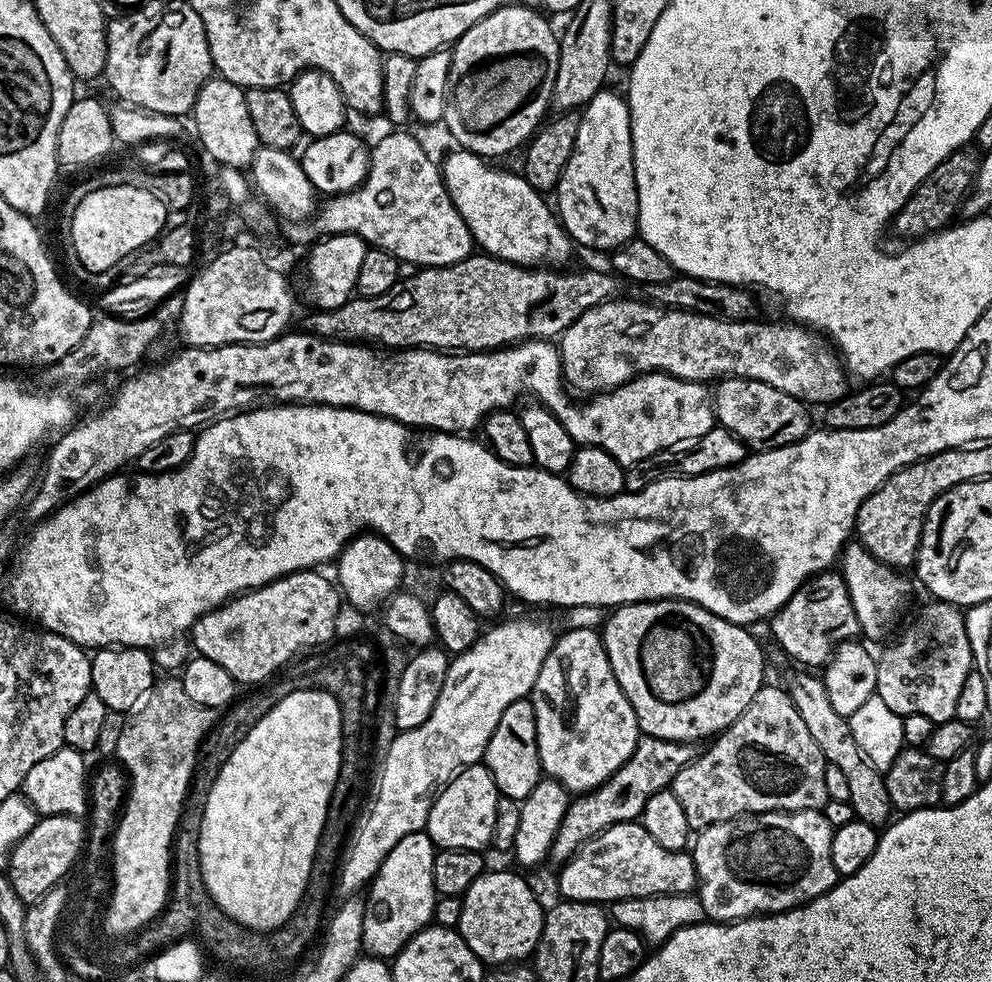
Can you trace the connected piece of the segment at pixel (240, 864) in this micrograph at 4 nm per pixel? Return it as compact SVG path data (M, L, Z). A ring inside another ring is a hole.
M307 686L297 692L281 695L276 705L266 712L262 719L253 726L238 742L234 754L222 766L218 778L212 784L210 794L206 798L204 817L200 823L200 837L198 838L198 854L200 855L200 869L202 882L206 890L212 895L212 901L220 907L234 922L243 928L251 928L253 932L274 932L284 927L284 916L292 912L292 904L296 904L296 896L300 896L300 888L308 884L312 873L312 863L316 857L316 848L320 844L320 836L324 832L326 814L330 806L332 792L342 780L342 765L344 764L344 749L346 747L346 733L344 730L344 715L338 706L335 696L325 692L322 688Z

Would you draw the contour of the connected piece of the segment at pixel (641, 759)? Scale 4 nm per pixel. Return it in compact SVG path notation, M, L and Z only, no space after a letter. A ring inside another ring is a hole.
M641 735L636 743L634 754L618 769L600 788L593 792L577 795L568 805L568 813L562 818L562 826L558 826L558 834L552 840L550 856L557 862L569 860L584 843L604 832L612 824L627 824L639 821L646 801L653 794L665 791L689 762L696 759L698 752L691 743L682 740L663 740L653 736Z

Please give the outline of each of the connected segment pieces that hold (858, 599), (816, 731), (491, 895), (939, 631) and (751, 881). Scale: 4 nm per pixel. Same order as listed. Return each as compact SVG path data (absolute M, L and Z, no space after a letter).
M851 541L845 545L840 555L840 573L850 590L850 598L854 605L855 617L858 618L861 635L874 642L884 639L892 630L896 616L902 606L898 602L906 590L904 582L898 578L897 571L873 558L862 547L859 541Z
M796 670L786 683L786 691L790 702L794 702L794 710L802 718L806 730L810 730L810 738L818 742L818 750L822 750L827 763L838 766L842 774L846 774L846 783L850 789L848 803L852 806L853 817L873 826L884 826L889 823L894 809L890 802L890 794L886 794L886 782L881 769L876 768L862 754L858 742L850 734L848 717L838 714L826 694L826 686L819 675L812 670Z
M485 871L462 897L460 937L474 954L488 966L512 966L533 955L544 925L545 905L540 905L536 892L516 872Z
M928 602L924 609L916 616L916 621L900 636L897 644L892 644L884 653L879 653L876 661L878 670L878 682L876 683L876 695L894 710L901 718L908 715L920 714L930 718L935 725L953 719L956 715L954 706L958 703L958 693L962 690L962 682L974 670L972 651L970 650L970 638L966 634L966 622L964 612L954 604L942 604Z
M803 808L800 812L748 812L699 829L690 855L696 867L698 895L705 917L712 922L731 922L788 912L829 892L838 883L832 857L833 831L823 811L814 808Z

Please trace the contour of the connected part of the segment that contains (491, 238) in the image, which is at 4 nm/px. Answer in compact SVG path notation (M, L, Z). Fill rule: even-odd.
M455 150L449 154L445 160L442 160L442 171L444 174L444 184L448 187L448 194L451 196L454 206L458 210L458 214L466 222L466 226L470 230L473 241L477 245L480 244L485 253L490 256L496 257L497 260L505 260L511 264L522 264L525 268L535 268L537 266L564 266L568 259L572 256L572 248L574 249L573 241L570 239L567 232L564 231L564 225L560 223L557 213L547 204L545 193L534 190L534 186L530 186L530 182L526 182L526 178L519 172L499 172L495 168L495 163L489 162L485 157L477 156L475 152L467 150Z

